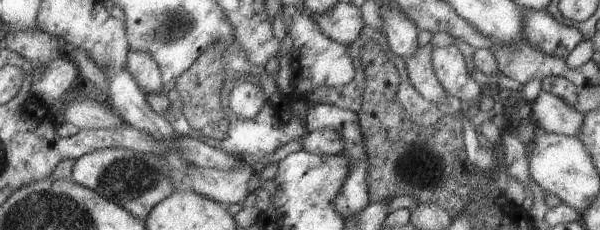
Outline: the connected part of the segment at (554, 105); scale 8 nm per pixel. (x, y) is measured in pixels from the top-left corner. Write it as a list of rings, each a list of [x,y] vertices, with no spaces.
[[[541,89],[529,106],[530,118],[535,127],[541,128],[544,132],[577,137],[583,113],[566,105],[559,97]]]

